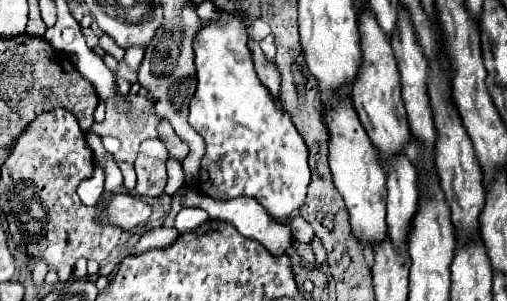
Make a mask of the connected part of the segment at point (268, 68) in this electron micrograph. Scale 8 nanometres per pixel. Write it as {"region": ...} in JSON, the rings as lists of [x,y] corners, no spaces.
{"region":[[[255,39],[249,41],[249,49],[253,53],[253,63],[255,63],[255,71],[257,71],[257,77],[259,81],[273,93],[273,97],[277,99],[279,97],[279,83],[281,83],[281,77],[277,73],[277,67],[265,59],[265,55],[261,53],[261,47]]]}

